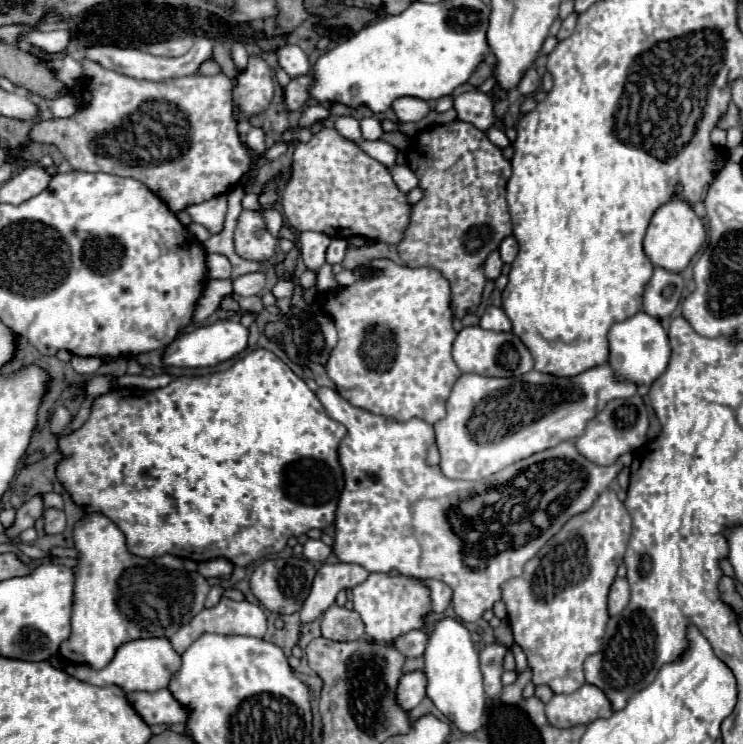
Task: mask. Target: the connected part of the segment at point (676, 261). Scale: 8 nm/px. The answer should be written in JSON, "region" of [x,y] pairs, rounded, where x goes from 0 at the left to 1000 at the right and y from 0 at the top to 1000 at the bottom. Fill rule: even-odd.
{"region":[[[910,265],[910,267],[902,267],[896,276],[891,276],[880,286],[880,292],[869,308],[867,340],[880,359],[888,359],[888,362],[896,362],[904,367],[915,367],[923,362],[929,348],[939,340],[948,321],[950,321],[950,310],[948,310],[945,294],[937,292],[931,278],[921,267]]]}

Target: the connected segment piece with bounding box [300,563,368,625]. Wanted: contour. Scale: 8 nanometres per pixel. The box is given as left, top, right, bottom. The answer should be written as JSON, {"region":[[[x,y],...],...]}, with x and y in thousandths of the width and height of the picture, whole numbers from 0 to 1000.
{"region":[[[452,757],[452,759],[433,759],[423,776],[423,786],[404,819],[404,837],[425,835],[444,813],[450,813],[452,800],[458,792],[474,792],[493,781],[495,767],[485,759],[471,757]]]}

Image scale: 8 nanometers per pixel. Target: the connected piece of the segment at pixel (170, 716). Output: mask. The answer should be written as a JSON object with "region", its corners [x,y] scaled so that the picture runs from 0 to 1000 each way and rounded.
{"region":[[[215,926],[207,931],[175,931],[175,945],[183,950],[188,964],[199,974],[231,974],[231,972],[250,972],[256,956],[231,937],[229,926]]]}

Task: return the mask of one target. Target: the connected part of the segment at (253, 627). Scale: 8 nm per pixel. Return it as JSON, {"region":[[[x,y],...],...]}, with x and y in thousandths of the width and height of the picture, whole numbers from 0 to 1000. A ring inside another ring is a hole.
{"region":[[[299,802],[293,813],[283,816],[283,819],[272,819],[272,824],[266,824],[256,840],[245,840],[245,845],[240,845],[240,851],[234,851],[234,856],[229,856],[231,870],[240,878],[248,878],[272,851],[296,851],[296,853],[336,853],[336,856],[347,856],[353,859],[358,851],[358,827],[355,821],[334,808],[312,808],[307,802]]]}

